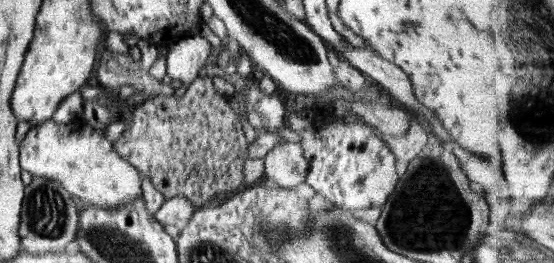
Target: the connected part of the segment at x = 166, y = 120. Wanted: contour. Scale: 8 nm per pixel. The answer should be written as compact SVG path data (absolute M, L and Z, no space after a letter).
M206 72L194 80L184 96L176 99L172 96L158 95L144 100L135 106L128 128L116 142L112 142L116 151L128 163L131 163L142 178L149 177L154 187L166 200L176 196L189 199L196 209L208 205L220 193L228 193L240 187L244 181L244 164L248 141L242 130L238 115L230 106L229 97L220 94L212 82L212 74Z

